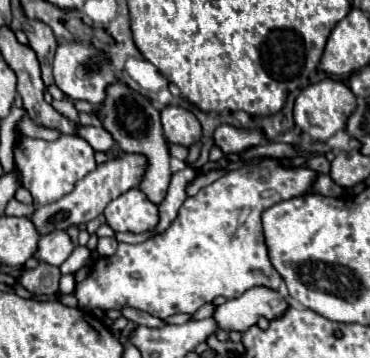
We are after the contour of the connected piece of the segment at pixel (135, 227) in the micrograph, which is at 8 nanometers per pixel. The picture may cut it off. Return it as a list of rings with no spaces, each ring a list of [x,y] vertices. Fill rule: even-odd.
[[[129,189],[105,207],[105,219],[113,231],[147,233],[159,223],[157,205],[153,205],[139,189]]]

